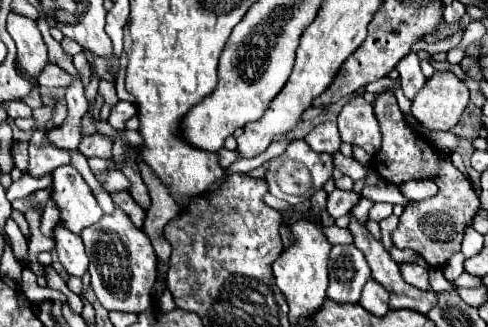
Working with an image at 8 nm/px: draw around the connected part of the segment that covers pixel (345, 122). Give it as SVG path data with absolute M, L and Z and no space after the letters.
M353 96L337 118L343 142L361 146L367 154L375 154L381 146L381 130L373 114L373 106L363 96Z

